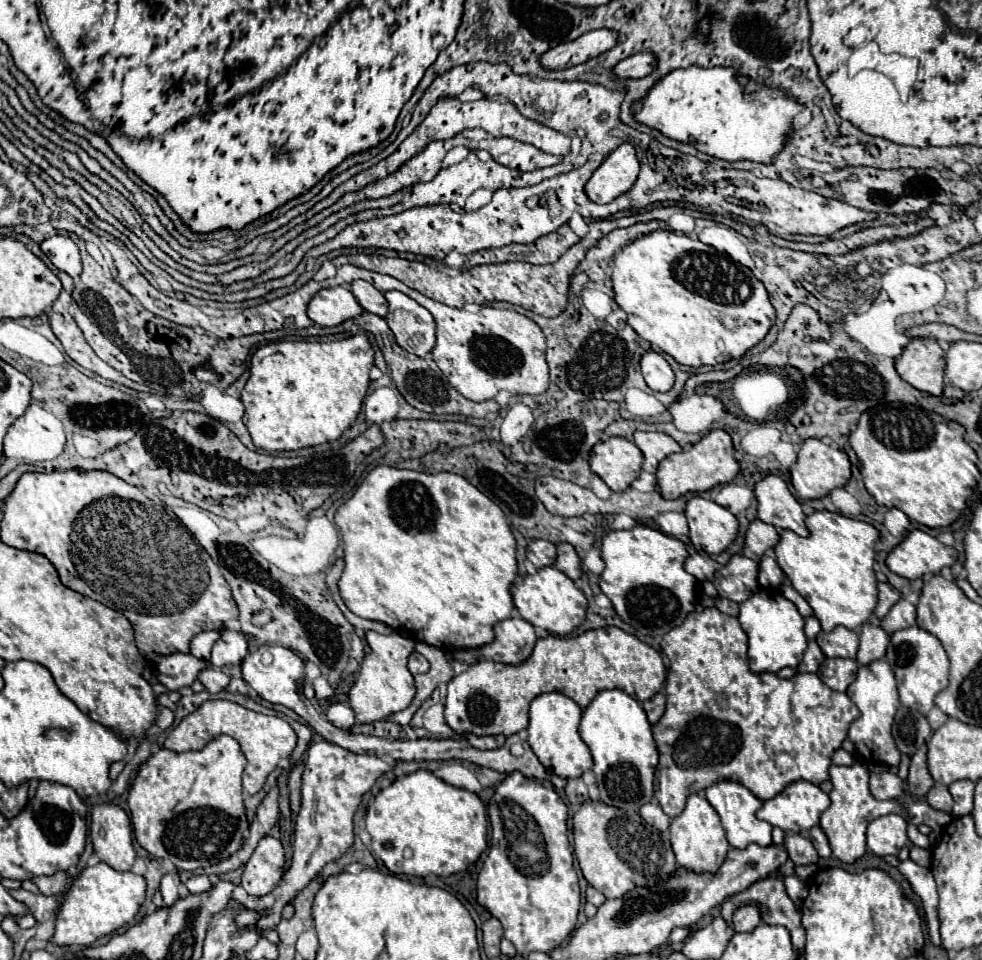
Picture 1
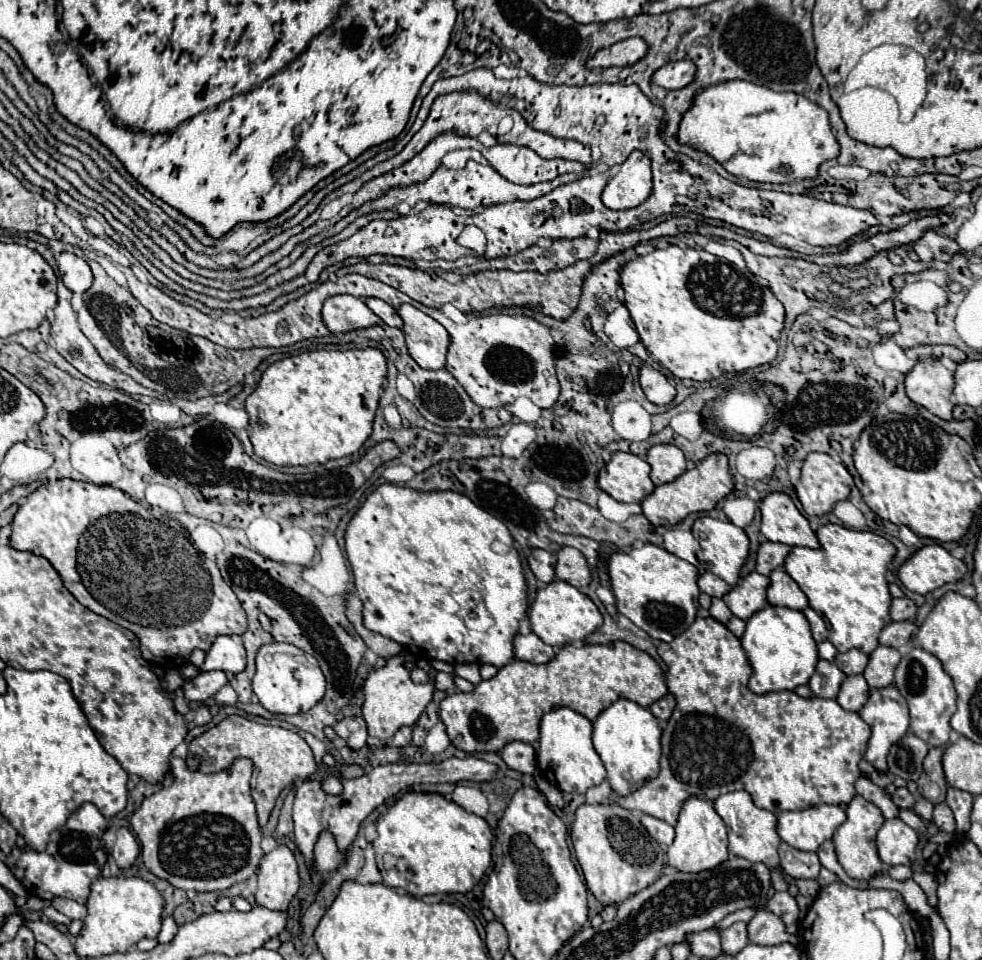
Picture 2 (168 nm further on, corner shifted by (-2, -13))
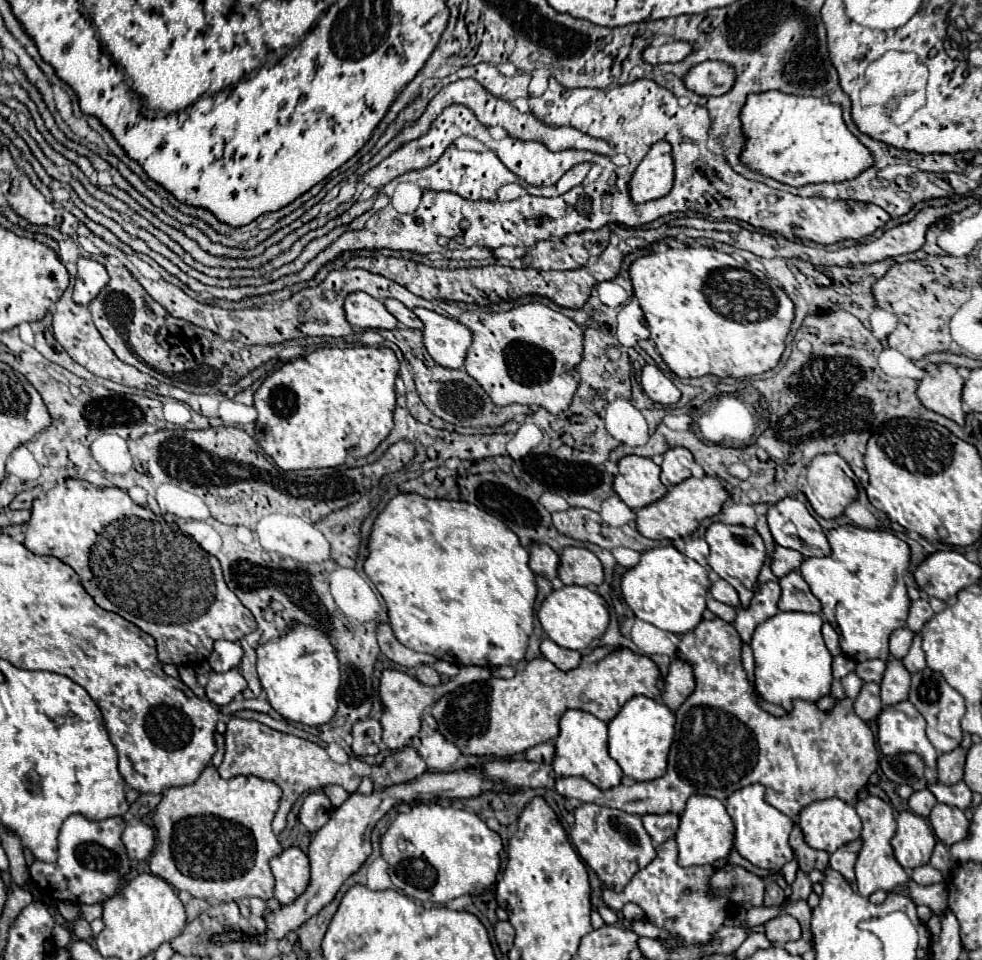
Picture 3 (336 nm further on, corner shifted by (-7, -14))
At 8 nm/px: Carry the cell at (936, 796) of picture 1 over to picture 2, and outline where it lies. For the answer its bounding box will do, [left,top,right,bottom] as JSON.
[934,804,956,832]

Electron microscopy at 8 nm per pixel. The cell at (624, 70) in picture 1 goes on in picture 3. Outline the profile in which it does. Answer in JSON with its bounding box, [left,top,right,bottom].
[687,61,735,95]

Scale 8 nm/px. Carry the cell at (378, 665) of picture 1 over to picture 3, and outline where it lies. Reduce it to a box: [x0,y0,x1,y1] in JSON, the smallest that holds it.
[379,671,445,749]

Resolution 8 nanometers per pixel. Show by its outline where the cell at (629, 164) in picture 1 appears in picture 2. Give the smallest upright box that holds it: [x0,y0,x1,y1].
[602,150,652,210]

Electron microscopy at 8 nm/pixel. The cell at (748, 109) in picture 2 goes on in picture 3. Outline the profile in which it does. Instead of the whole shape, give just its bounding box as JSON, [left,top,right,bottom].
[741,91,875,187]

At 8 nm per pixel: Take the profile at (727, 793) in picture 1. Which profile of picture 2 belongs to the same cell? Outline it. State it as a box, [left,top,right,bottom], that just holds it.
[714,790,788,890]

